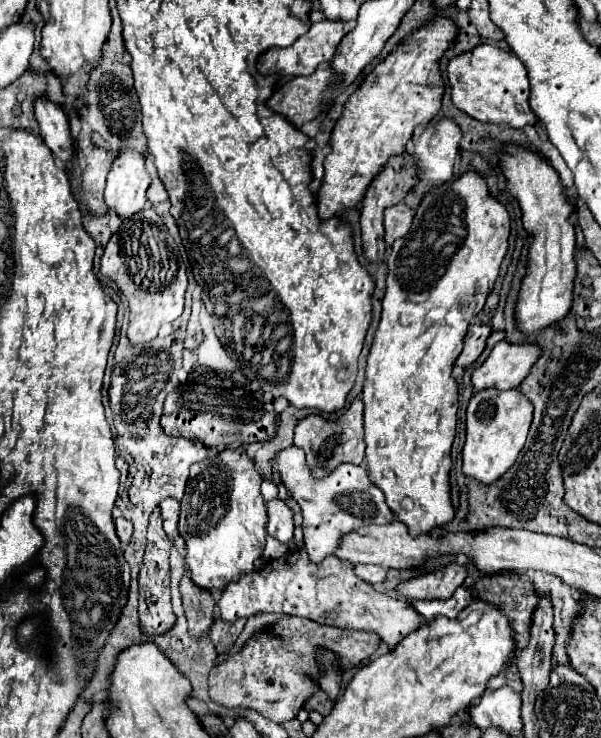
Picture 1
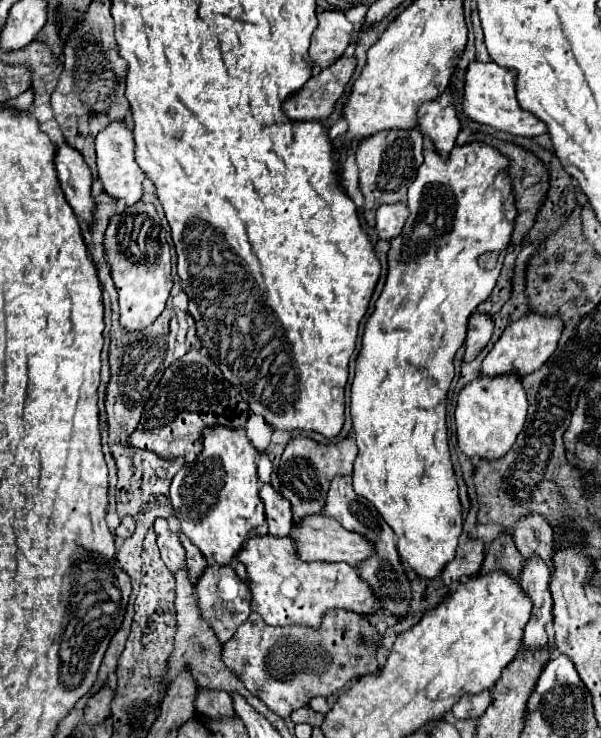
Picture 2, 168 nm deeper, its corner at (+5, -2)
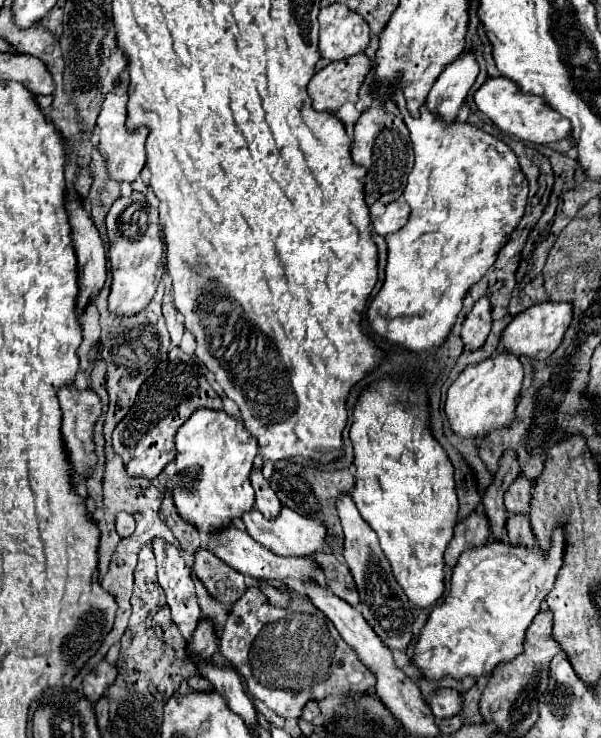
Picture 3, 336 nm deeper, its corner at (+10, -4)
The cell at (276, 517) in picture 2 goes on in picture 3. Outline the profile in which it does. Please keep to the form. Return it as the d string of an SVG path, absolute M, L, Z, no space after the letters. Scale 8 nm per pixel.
M254 470L250 474L250 480L252 480L252 488L256 492L256 510L260 510L268 520L274 520L282 510L278 496L272 492L270 484L264 480L260 470Z

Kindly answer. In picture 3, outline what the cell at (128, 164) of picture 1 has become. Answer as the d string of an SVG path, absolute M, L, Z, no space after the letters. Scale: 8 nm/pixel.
M118 84L104 100L102 110L98 114L96 126L100 128L100 144L98 150L104 156L106 162L106 172L112 180L116 182L134 182L142 168L144 168L144 128L140 128L138 132L130 134L126 130L126 88L122 88L122 84Z

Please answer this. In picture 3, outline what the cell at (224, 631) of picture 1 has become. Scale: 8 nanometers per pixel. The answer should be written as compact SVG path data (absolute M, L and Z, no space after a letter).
M202 548L194 556L192 572L204 584L208 594L216 602L224 604L228 612L230 612L230 606L248 590L248 584L240 572L232 570L218 556L214 556L212 552L202 550Z

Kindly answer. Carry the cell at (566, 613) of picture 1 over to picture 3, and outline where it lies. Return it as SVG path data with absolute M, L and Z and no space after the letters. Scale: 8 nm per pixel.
M522 476L516 478L512 488L508 488L508 492L504 494L504 504L506 504L508 514L510 516L516 516L516 514L528 516L530 498L532 498L532 484L528 484L528 480L524 480Z

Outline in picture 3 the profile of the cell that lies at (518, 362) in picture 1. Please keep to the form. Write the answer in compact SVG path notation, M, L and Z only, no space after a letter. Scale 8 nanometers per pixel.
M542 302L536 304L512 318L512 322L502 330L496 354L502 352L512 352L514 356L524 356L524 358L538 358L546 360L560 344L570 320L572 320L572 306L564 302Z

